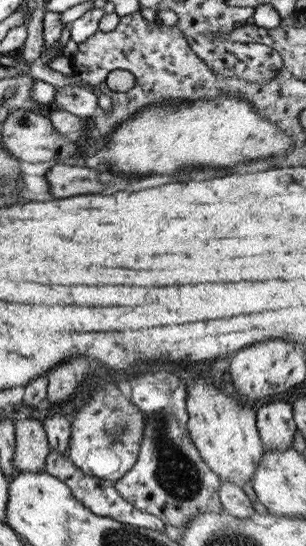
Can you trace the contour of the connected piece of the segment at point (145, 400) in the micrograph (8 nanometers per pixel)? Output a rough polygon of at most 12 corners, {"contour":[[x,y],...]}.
{"contour":[[160,364],[130,374],[145,423],[113,482],[136,510],[185,527],[222,510],[186,430],[184,386]]}

